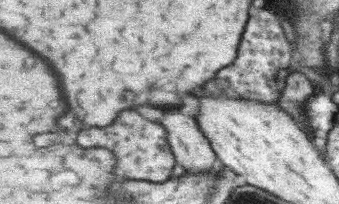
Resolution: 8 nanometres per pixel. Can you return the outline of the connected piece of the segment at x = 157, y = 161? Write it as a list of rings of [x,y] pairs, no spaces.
[[[127,110],[117,118],[117,124],[109,128],[91,128],[83,130],[77,142],[83,148],[107,148],[117,156],[117,176],[131,178],[131,180],[147,180],[149,182],[163,183],[172,178],[177,158],[168,140],[169,134],[163,124],[151,122],[143,118],[137,110]]]

